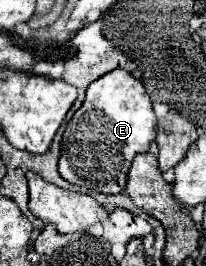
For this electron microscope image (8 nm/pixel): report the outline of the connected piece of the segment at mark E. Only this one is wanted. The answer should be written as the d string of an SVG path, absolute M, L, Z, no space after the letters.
M122 68L112 70L88 86L84 104L64 130L62 158L58 164L60 176L92 192L118 194L126 188L126 176L134 156L146 152L154 138L156 114L144 84Z

